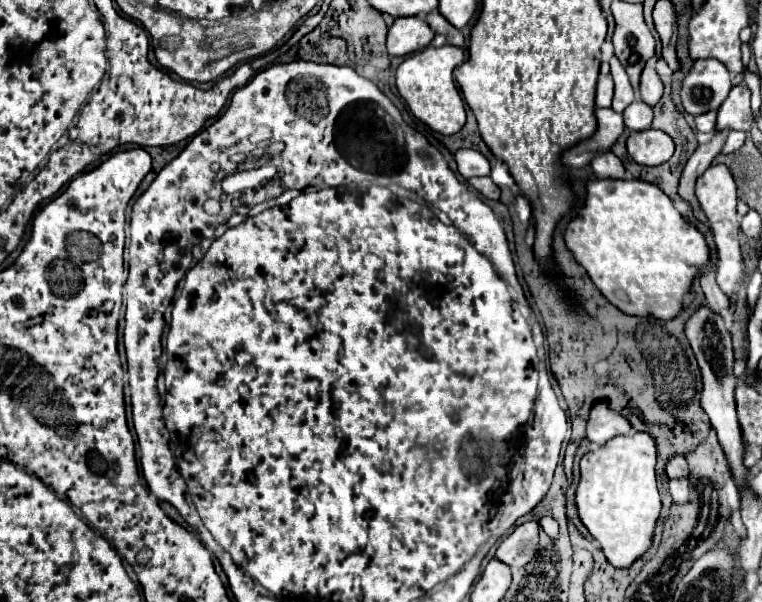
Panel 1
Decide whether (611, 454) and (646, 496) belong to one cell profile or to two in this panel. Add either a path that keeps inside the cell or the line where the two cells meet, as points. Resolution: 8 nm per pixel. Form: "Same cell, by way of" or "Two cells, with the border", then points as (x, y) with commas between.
Same cell, by way of (617, 487)

